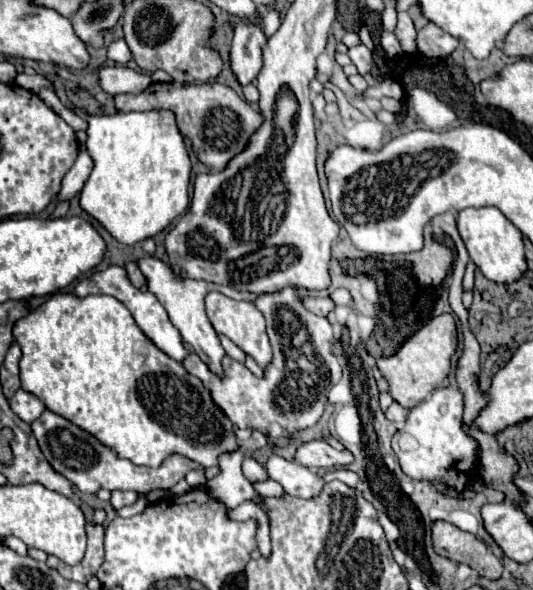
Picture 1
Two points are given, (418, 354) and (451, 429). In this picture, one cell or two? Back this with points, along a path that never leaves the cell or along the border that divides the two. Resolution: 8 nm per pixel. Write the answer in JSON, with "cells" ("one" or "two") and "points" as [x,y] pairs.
{"cells":"two","points":[[409,410],[412,410],[414,407],[416,407],[416,405],[419,405],[428,395],[431,395],[436,389],[439,389],[441,386],[444,385]]}

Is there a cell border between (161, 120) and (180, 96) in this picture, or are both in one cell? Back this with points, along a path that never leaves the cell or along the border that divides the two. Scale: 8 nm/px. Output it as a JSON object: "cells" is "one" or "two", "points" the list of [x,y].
{"cells":"two","points":[[117,112],[146,112],[156,109],[173,111],[173,114],[176,114],[177,126],[185,139]]}

